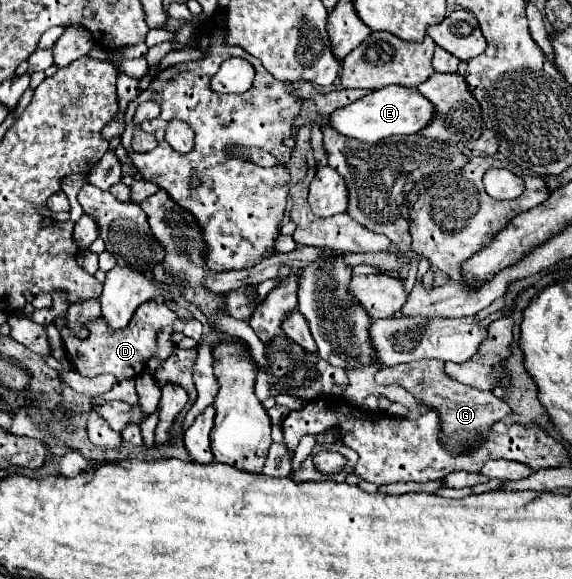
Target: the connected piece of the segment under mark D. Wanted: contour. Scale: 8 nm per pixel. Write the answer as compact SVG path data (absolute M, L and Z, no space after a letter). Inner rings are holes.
M153 301L153 303L143 303L143 307L139 307L139 311L135 311L131 323L121 331L111 331L111 329L107 329L103 319L97 319L89 325L91 329L89 329L87 339L75 339L75 335L65 327L65 317L57 319L55 325L61 331L69 361L77 367L77 371L83 377L97 377L103 373L111 373L121 381L121 379L133 379L145 371L147 361L155 353L155 347L157 347L157 343L155 343L157 331L165 325L171 325L175 319L177 319L177 315L167 305L157 305Z

